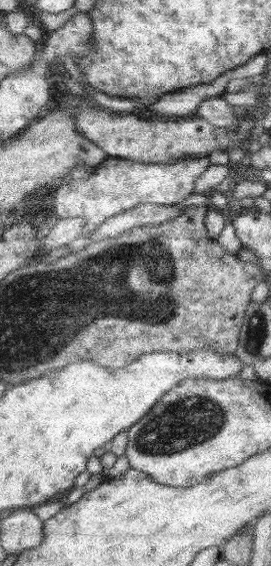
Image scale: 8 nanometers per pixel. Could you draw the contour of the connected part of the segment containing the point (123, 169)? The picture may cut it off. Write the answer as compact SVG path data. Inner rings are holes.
M207 156L184 157L170 164L147 164L124 158L107 157L102 163L94 167L92 175L85 180L71 180L60 185L54 194L53 206L56 207L56 216L59 219L74 219L76 217L84 221L82 237L90 237L100 223L109 217L124 213L138 204L146 202L158 205L175 205L184 201L195 192L195 184L204 170L210 166L211 161Z

